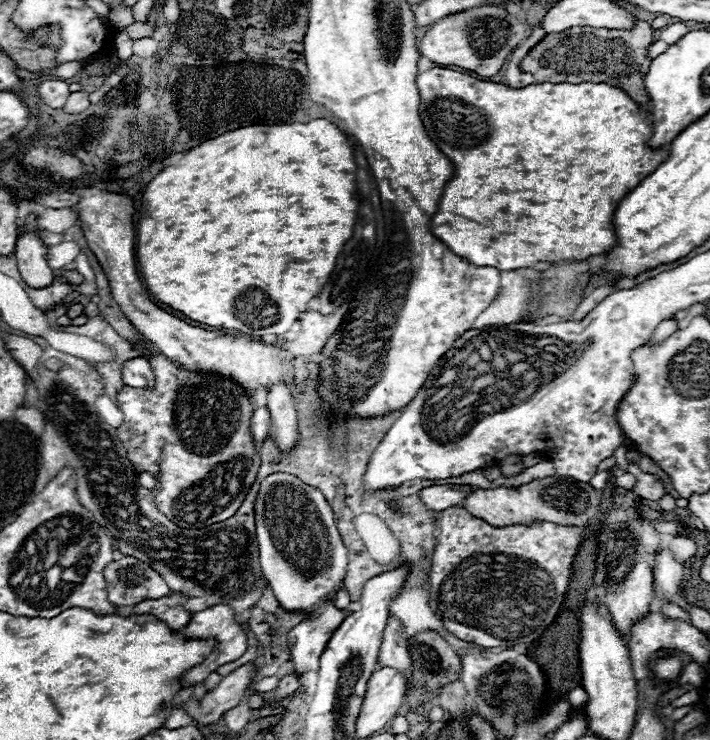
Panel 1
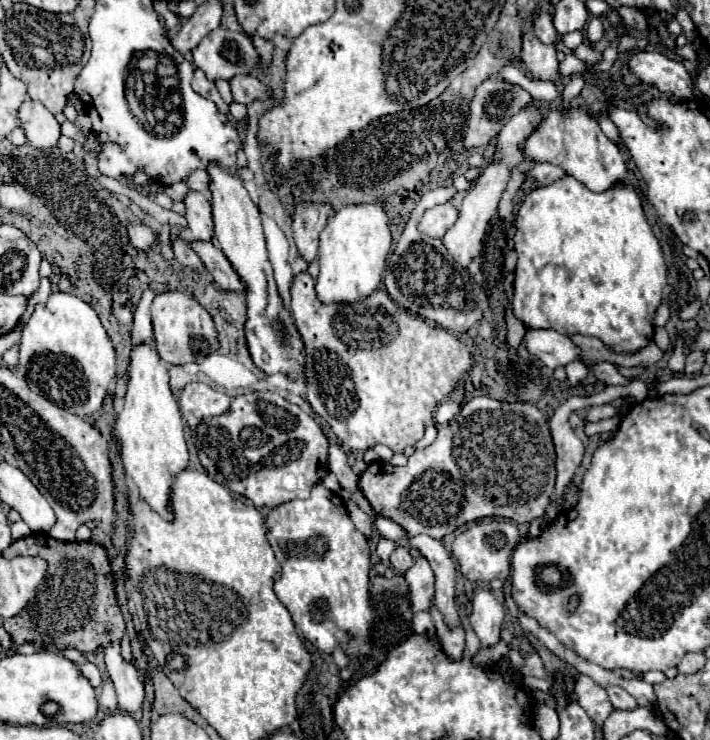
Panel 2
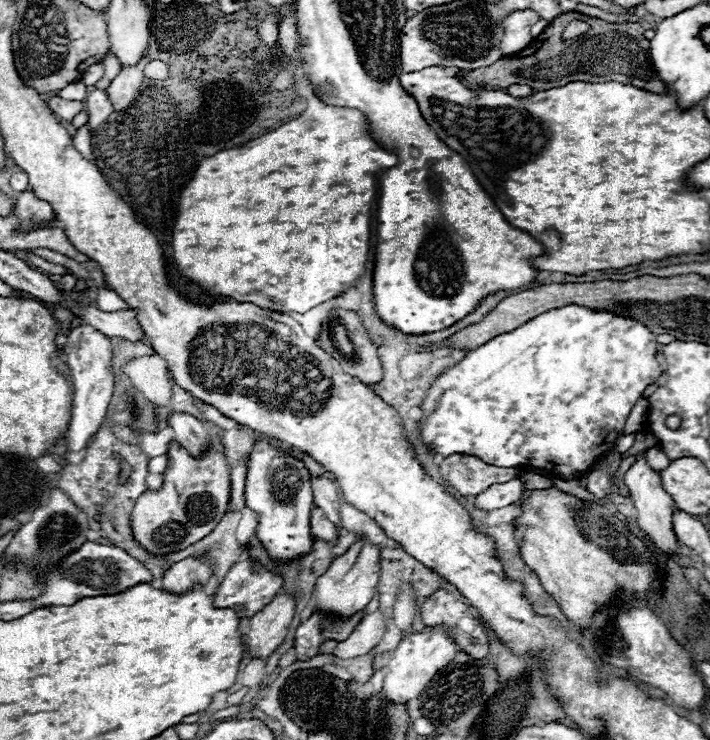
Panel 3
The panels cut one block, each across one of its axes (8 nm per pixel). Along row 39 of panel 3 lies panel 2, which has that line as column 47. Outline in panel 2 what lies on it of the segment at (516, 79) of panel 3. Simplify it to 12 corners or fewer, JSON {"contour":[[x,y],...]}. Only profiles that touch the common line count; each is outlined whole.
{"contour":[[40,532],[4,558],[48,562],[44,590],[6,632],[92,652],[122,638],[106,550]]}

